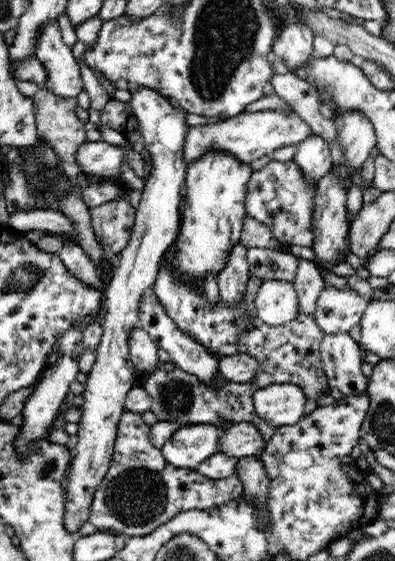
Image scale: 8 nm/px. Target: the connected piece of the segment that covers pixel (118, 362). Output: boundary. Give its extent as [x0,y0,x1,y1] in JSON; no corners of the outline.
[64,88,188,535]

